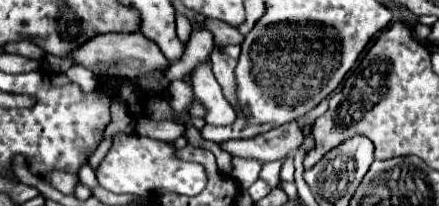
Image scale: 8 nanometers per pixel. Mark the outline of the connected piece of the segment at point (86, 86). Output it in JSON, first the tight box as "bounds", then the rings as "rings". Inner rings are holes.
{"bounds":[66,66,98,94],"rings":[[[73,66],[66,71],[66,75],[72,82],[79,84],[81,90],[86,94],[98,85],[97,76],[82,66]]]}

